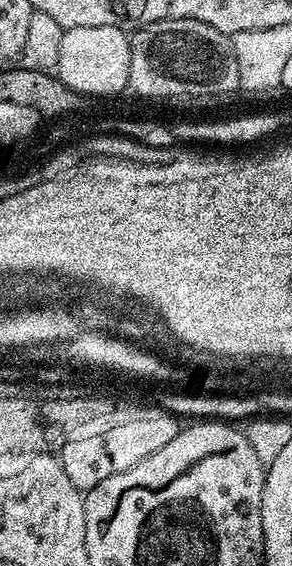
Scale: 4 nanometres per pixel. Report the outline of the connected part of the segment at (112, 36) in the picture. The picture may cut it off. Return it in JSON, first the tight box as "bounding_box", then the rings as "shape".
{"bounding_box":[56,26,131,96],"shape":[[[75,26],[66,28],[59,50],[56,75],[74,92],[89,96],[113,96],[129,88],[131,66],[130,37],[126,29],[111,26]]]}

